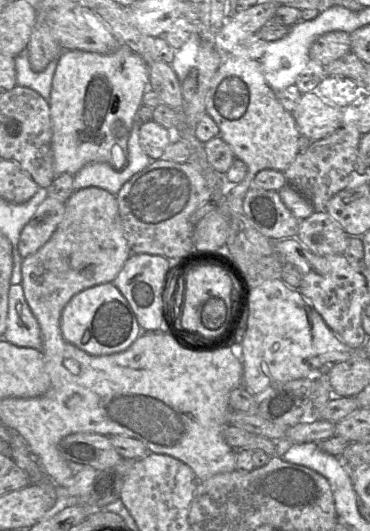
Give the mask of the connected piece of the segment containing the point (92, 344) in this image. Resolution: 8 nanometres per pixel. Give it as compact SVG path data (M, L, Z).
M113 282L74 295L62 311L61 331L67 342L93 356L122 352L142 333L130 304Z

